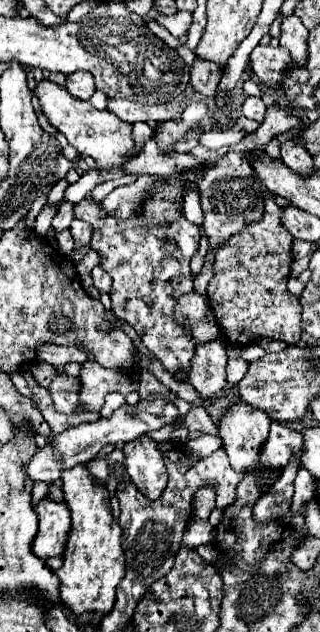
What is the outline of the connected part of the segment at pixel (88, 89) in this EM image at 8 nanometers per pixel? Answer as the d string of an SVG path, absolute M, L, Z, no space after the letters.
M76 71L76 73L68 75L68 79L66 79L66 89L68 89L74 97L78 97L78 99L90 99L92 93L96 91L96 87L94 87L94 77L92 77L90 73L86 73L86 71Z

